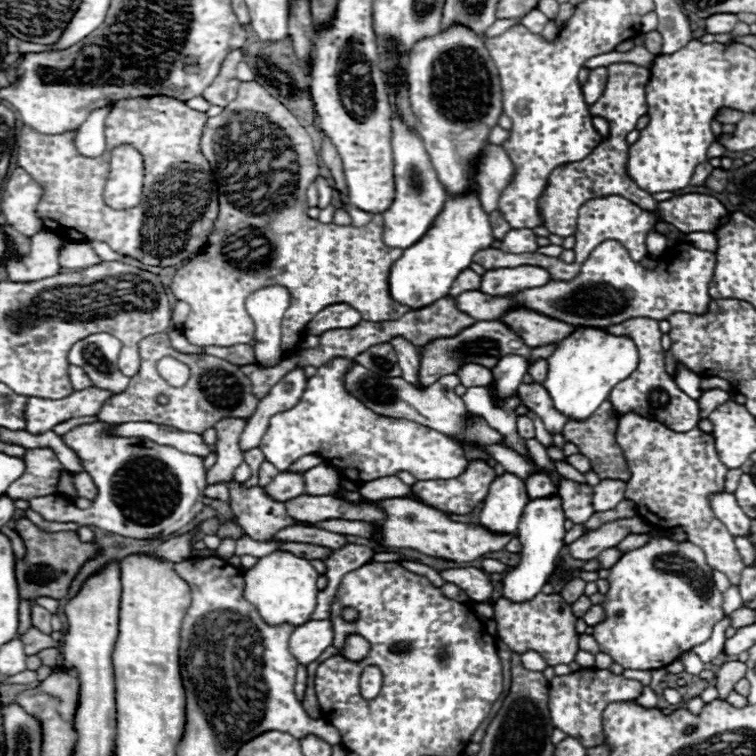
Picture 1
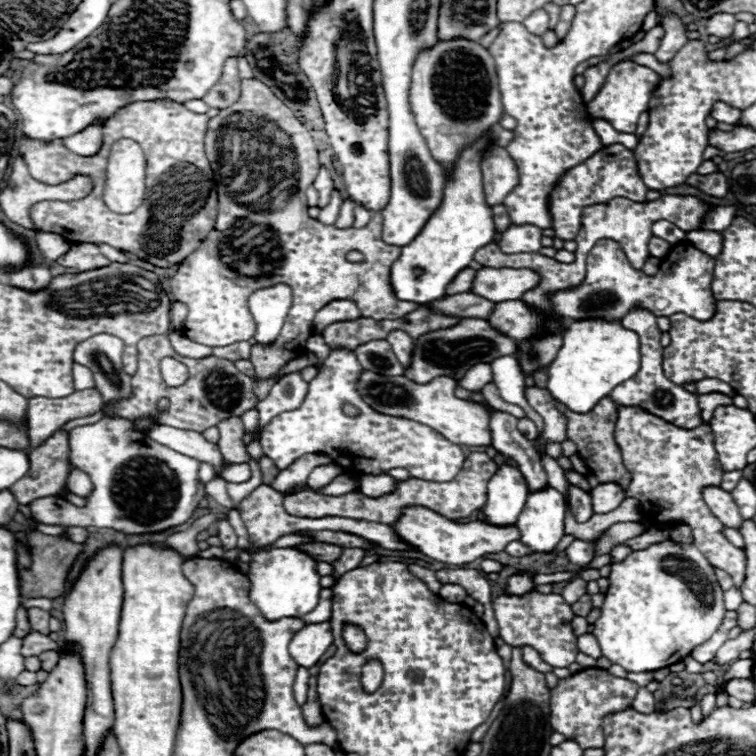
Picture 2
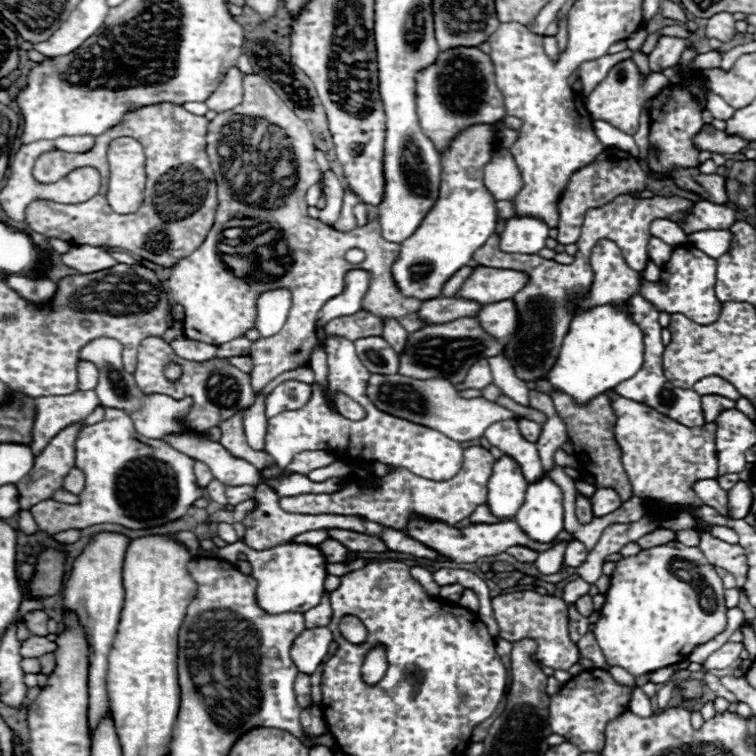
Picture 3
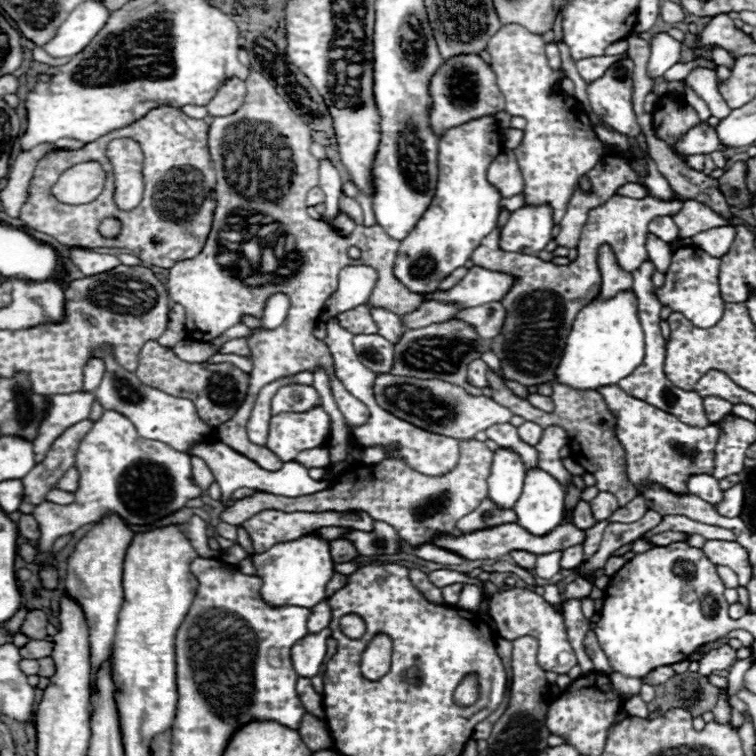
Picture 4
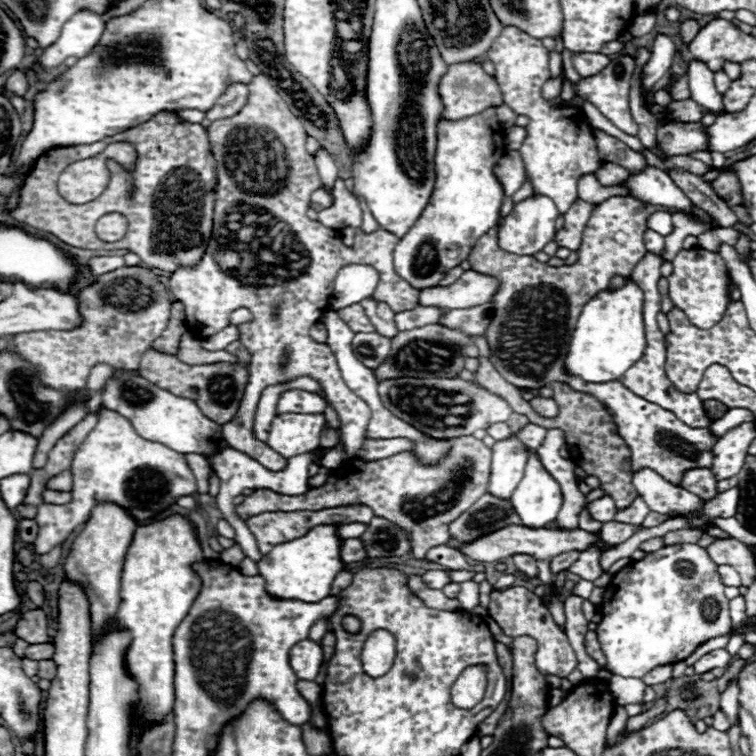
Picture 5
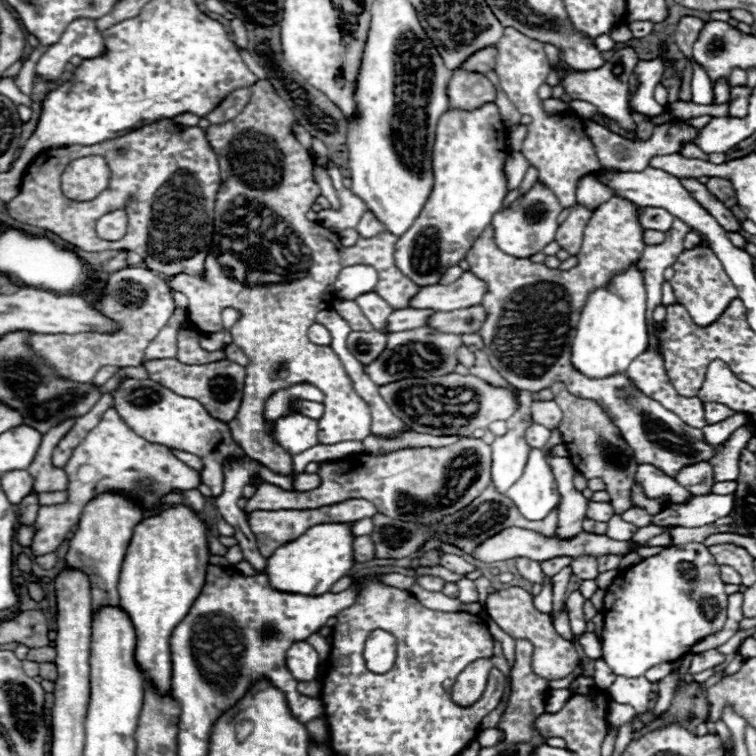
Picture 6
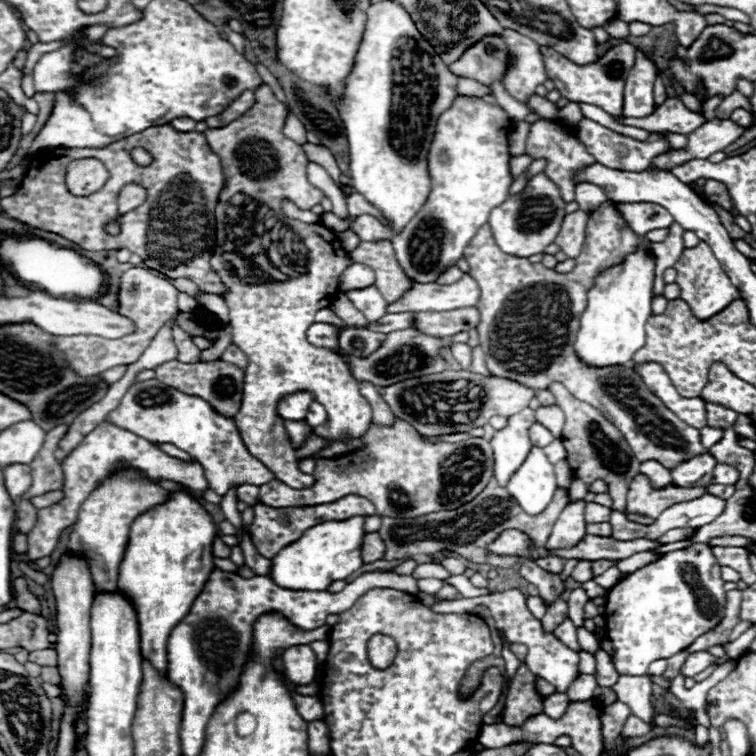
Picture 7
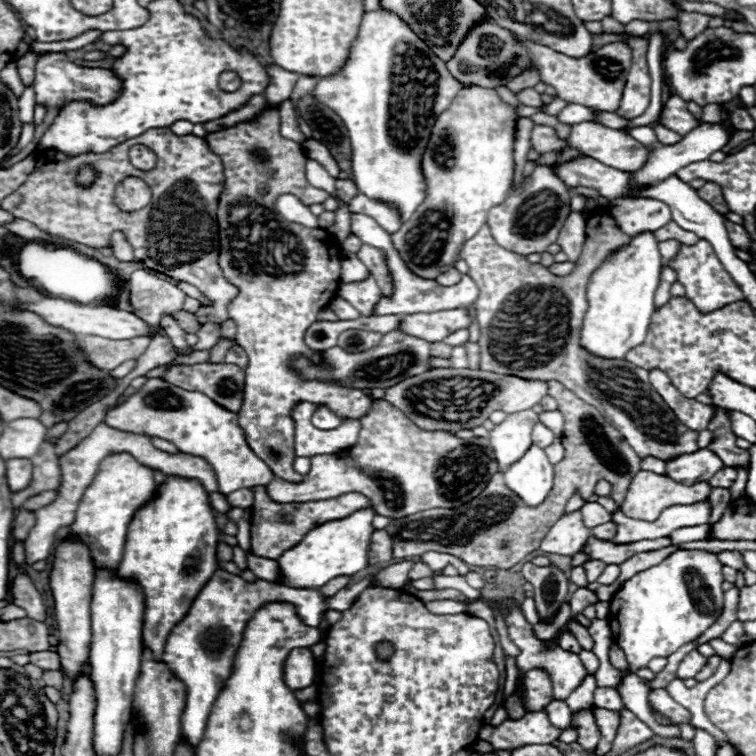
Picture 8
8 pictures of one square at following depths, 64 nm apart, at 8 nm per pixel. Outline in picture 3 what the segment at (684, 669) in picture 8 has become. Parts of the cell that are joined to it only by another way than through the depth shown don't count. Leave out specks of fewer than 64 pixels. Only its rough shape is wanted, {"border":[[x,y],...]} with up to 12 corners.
{"border":[[726,642],[708,656],[706,668],[734,666],[744,650],[742,642]]}

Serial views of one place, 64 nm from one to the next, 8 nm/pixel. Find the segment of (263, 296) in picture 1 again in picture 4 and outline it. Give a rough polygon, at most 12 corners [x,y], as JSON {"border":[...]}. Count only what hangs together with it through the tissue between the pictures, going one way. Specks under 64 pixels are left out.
{"border":[[272,294],[264,302],[262,318],[248,326],[274,330],[290,308],[286,294]]}

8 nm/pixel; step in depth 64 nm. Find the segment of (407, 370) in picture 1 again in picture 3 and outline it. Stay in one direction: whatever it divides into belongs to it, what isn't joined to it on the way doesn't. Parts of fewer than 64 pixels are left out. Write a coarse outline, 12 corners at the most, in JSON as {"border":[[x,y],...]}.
{"border":[[396,318],[384,320],[382,338],[402,354],[410,334]]}

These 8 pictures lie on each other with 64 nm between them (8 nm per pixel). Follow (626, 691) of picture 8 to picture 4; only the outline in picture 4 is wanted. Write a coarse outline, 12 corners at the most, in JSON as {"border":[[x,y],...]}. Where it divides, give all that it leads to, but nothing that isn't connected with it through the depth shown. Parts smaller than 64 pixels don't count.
{"border":[[610,672],[614,688],[628,700],[642,688],[640,678]]}

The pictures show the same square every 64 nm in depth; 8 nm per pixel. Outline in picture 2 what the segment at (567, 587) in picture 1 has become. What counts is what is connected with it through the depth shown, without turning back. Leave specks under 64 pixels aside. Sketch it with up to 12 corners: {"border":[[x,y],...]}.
{"border":[[574,578],[562,590],[562,598],[574,604],[586,594],[586,582]]}

